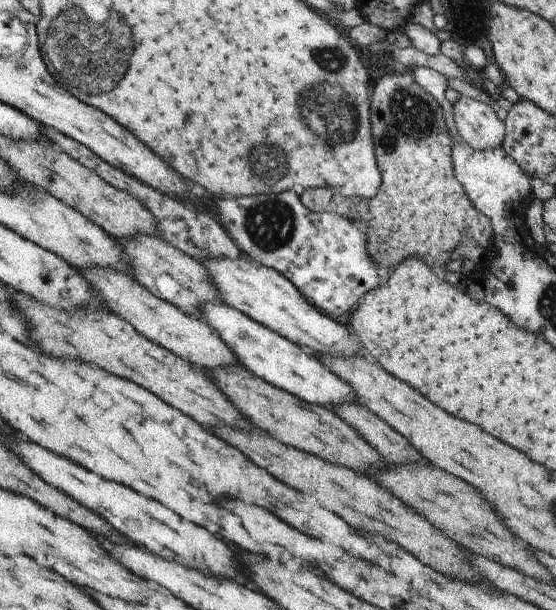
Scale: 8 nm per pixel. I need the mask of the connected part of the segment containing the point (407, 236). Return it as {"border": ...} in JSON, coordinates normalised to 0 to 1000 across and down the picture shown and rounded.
{"border":[[[750,108],[716,110],[682,128],[664,167],[660,197],[667,202],[673,251],[687,285],[678,318],[671,325],[653,325],[603,308],[552,308],[540,320],[540,328],[559,348],[599,346],[633,361],[656,361],[664,423],[671,423],[682,441],[691,438],[709,443],[732,421],[748,420],[763,425],[788,449],[797,449],[800,433],[817,421],[815,408],[826,403],[836,384],[844,384],[867,405],[881,407],[887,375],[879,357],[851,338],[831,302],[817,292],[815,231],[800,205],[797,180],[790,167],[750,138],[745,130],[746,111]]]}

